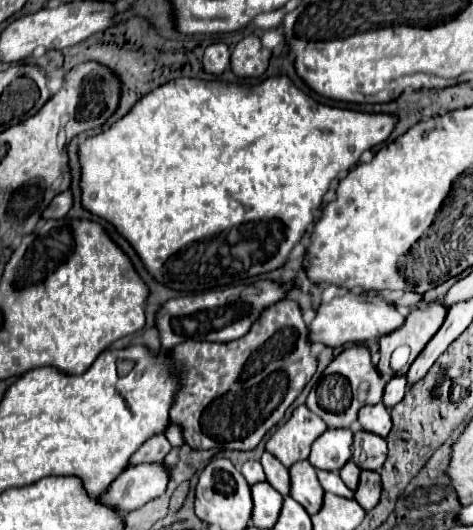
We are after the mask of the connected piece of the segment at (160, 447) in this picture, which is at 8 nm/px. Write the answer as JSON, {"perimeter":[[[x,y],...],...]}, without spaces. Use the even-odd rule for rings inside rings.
{"perimeter":[[[155,436],[153,440],[147,440],[145,448],[139,448],[133,454],[131,466],[133,464],[143,464],[143,462],[163,462],[169,448],[171,448],[171,444],[167,444],[167,440],[163,436]]]}

